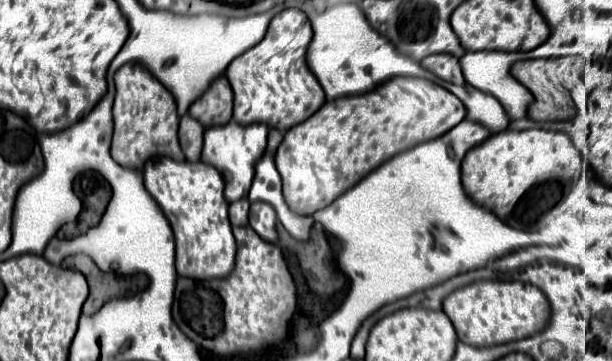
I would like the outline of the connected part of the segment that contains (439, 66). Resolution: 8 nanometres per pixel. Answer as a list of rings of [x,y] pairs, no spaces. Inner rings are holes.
[[[433,54],[421,60],[421,66],[427,68],[429,72],[433,72],[435,76],[449,80],[453,84],[465,84],[461,68],[459,68],[459,60],[451,54]]]

